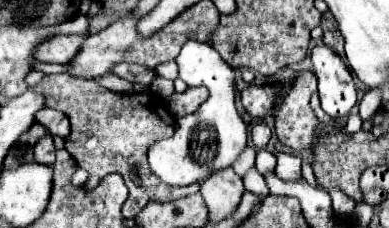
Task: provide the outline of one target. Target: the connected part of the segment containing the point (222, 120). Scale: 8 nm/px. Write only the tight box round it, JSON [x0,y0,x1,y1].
[149,40,247,186]

